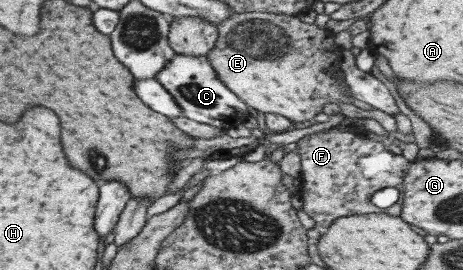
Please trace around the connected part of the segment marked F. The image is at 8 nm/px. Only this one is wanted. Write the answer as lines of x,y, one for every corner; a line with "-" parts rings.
331,125
309,130
297,143
297,151
301,159
301,186
298,195
303,202
303,210
316,223
317,228
330,227
332,222
345,216
368,214
370,212
386,212
390,216
398,217
403,207
402,197
391,207
382,209
376,207
372,202
372,196
383,188
396,188
403,193
403,175
406,175
411,162
393,148
393,146
382,139
375,137
370,139
364,136
363,129
359,133
355,131
344,131
332,128

